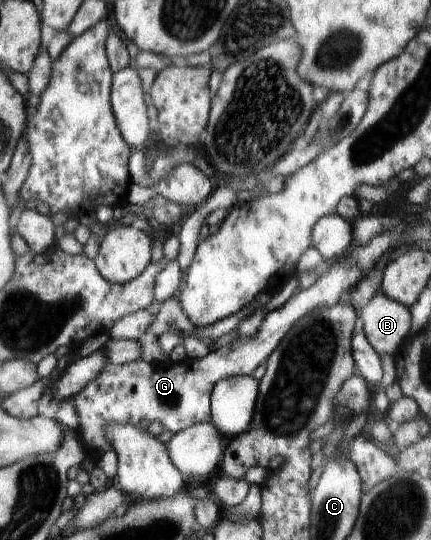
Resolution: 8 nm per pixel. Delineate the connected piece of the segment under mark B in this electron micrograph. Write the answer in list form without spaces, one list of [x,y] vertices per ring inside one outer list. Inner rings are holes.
[[[379,292],[359,311],[364,322],[363,333],[372,348],[381,357],[384,354],[394,356],[398,347],[410,336],[409,308]]]

